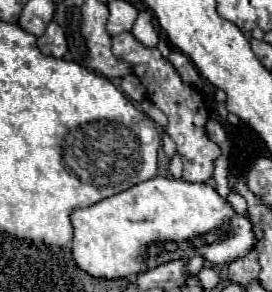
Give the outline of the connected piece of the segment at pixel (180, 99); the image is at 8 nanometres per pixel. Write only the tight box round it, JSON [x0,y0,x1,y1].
[112,33,220,183]

